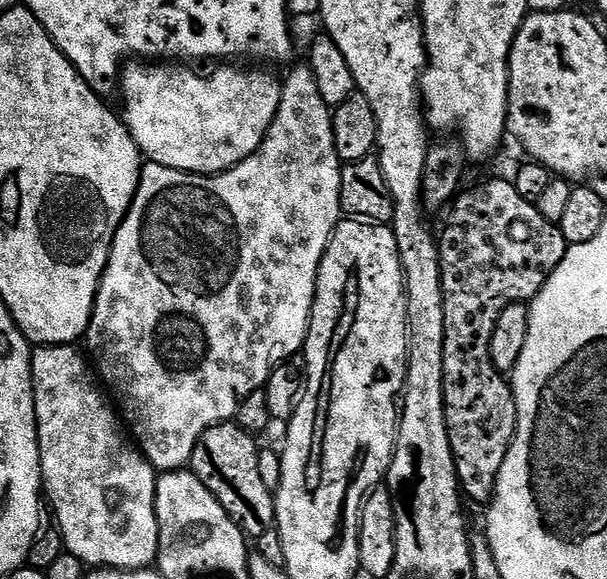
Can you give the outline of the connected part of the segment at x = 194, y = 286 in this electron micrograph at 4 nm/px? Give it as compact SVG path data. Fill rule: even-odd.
M300 65L300 67L296 67L296 68L294 68L294 69L293 69L293 71L292 71L292 72L290 72L290 73L289 73L289 75L288 75L288 80L286 80L286 81L285 81L285 80L283 80L283 83L282 83L282 86L281 86L281 89L280 89L280 104L279 104L279 105L278 105L278 113L277 113L277 114L276 114L276 116L275 116L275 117L274 117L274 121L273 121L273 122L272 122L272 124L271 124L271 125L270 125L270 129L269 129L269 130L268 130L268 132L267 132L267 133L266 133L266 137L265 137L265 138L264 138L264 140L263 140L263 141L262 141L262 145L261 145L261 146L260 146L260 148L258 148L258 149L257 149L257 151L255 151L255 153L253 153L253 154L252 154L252 156L250 156L250 158L248 158L248 159L247 159L247 160L246 160L246 161L242 161L242 162L241 162L241 163L240 163L240 164L239 164L239 165L237 165L237 166L236 166L236 167L231 167L231 168L230 168L230 170L229 170L229 171L221 171L221 172L220 172L220 174L219 174L219 175L192 175L192 174L190 174L190 172L188 172L188 171L179 171L179 170L178 170L178 169L174 169L174 168L173 168L173 167L163 167L163 166L162 166L162 165L158 165L158 164L157 164L157 163L149 163L149 162L145 162L145 163L144 163L144 164L143 164L143 166L141 166L141 169L140 169L140 184L139 184L139 185L138 185L138 189L137 189L137 190L136 190L136 196L135 196L135 197L134 197L134 198L133 198L133 199L132 199L132 204L131 204L131 205L130 205L130 209L129 209L129 210L128 210L128 215L127 215L127 217L125 217L125 219L124 219L124 220L123 220L123 221L122 221L122 225L121 225L121 226L120 226L120 228L118 228L118 230L116 230L116 236L115 236L115 237L114 237L114 241L113 241L113 242L112 242L112 252L111 252L111 253L110 253L110 257L109 257L109 258L108 258L108 268L107 268L107 269L105 269L105 271L104 271L104 276L103 276L103 277L102 277L102 278L100 278L100 288L99 288L99 289L98 289L98 293L97 293L97 294L96 294L96 307L95 307L95 308L94 308L94 310L93 310L93 311L92 311L92 320L91 320L91 321L90 321L90 325L89 325L89 326L88 326L88 334L87 334L87 336L86 336L86 344L87 344L87 343L88 343L88 351L89 351L89 352L88 352L88 351L87 351L87 354L88 354L88 355L89 355L89 356L90 356L90 359L91 359L91 355L90 355L90 354L92 354L92 359L93 359L93 360L92 360L92 359L91 359L91 362L92 362L92 363L93 363L93 364L94 364L94 367L95 367L95 363L94 363L94 362L96 362L96 367L97 367L97 369L98 369L98 370L100 370L100 375L101 375L101 377L102 377L102 378L104 378L104 383L105 383L105 384L104 384L104 383L103 383L103 386L104 386L104 387L105 387L105 388L107 388L107 390L108 390L108 391L109 391L109 392L110 392L110 395L111 395L111 391L110 391L110 390L112 390L112 395L113 395L113 396L112 396L112 395L111 395L111 398L112 398L112 399L113 399L113 400L115 400L115 402L116 402L116 403L117 403L117 404L118 404L118 411L119 411L119 414L120 414L120 415L121 415L121 416L122 416L122 419L123 419L123 422L124 422L124 423L125 423L125 424L126 424L126 427L127 427L127 430L128 430L128 431L129 431L129 432L130 432L130 435L131 435L131 438L132 438L132 439L133 439L133 440L134 440L134 443L135 443L135 446L136 446L136 447L137 447L137 448L139 448L139 450L140 450L140 451L141 451L141 452L142 452L142 454L143 454L143 456L144 456L144 458L145 458L145 459L147 459L147 460L148 460L148 462L149 462L149 463L151 463L151 464L152 464L152 466L153 466L153 467L155 467L155 468L156 468L156 470L157 470L157 472L160 472L160 473L163 473L163 472L165 472L165 471L178 471L178 470L181 470L181 469L184 469L184 468L187 468L187 467L188 467L188 466L189 466L189 464L191 464L191 461L192 461L192 454L193 454L193 453L194 453L194 449L195 449L195 448L196 448L196 446L197 446L197 445L198 445L198 441L199 441L199 440L200 440L200 438L201 438L201 437L202 437L202 436L203 436L203 435L204 435L204 434L205 434L205 433L206 433L206 432L207 432L207 431L209 431L209 430L210 430L210 428L211 428L211 427L216 427L216 426L218 426L218 424L220 424L220 423L222 423L222 422L225 422L225 421L228 421L228 420L231 420L231 419L232 419L232 418L233 418L233 416L235 416L235 413L236 413L236 411L237 411L237 410L238 410L238 409L239 409L239 407L240 407L240 401L241 401L241 399L245 399L245 397L246 397L246 396L248 396L248 395L249 395L249 394L250 394L250 393L254 393L254 392L255 392L255 391L258 391L258 390L261 390L261 388L263 388L263 387L264 387L264 386L265 386L265 384L267 384L267 382L268 382L268 378L269 378L269 377L271 377L271 376L272 376L272 371L273 371L273 370L274 370L274 369L275 369L275 368L276 368L276 366L278 366L278 365L279 365L279 364L280 364L280 363L283 363L283 362L284 362L284 360L285 360L285 359L291 359L291 358L292 358L292 356L293 356L293 355L299 355L299 354L301 354L301 352L303 352L303 349L304 349L304 342L305 342L305 341L306 341L306 337L307 337L307 336L308 336L308 318L310 318L310 316L312 316L312 302L313 302L313 301L314 301L314 297L315 297L315 296L316 296L316 278L317 278L317 277L318 277L318 269L319 269L319 268L320 268L320 262L321 262L321 261L322 261L322 257L323 257L323 256L324 256L324 254L325 254L325 253L326 253L326 249L327 249L327 248L328 248L328 242L330 242L330 241L331 241L331 239L332 239L332 234L334 234L334 232L335 232L335 231L336 231L336 224L337 224L337 223L339 223L339 222L341 222L341 219L342 219L342 212L341 212L341 210L340 210L340 168L341 168L341 166L342 166L342 164L341 164L341 162L340 162L340 158L339 158L339 157L338 157L338 153L337 153L337 152L336 152L336 150L335 150L335 149L334 149L334 129L333 129L333 128L332 128L332 111L331 111L331 110L330 110L330 109L329 109L329 108L328 108L328 106L327 106L327 105L326 105L326 101L322 101L322 93L318 93L318 81L314 81L314 73L313 73L313 72L312 72L312 70L310 70L310 69L309 69L309 67L307 67L307 66L306 66L306 65Z

